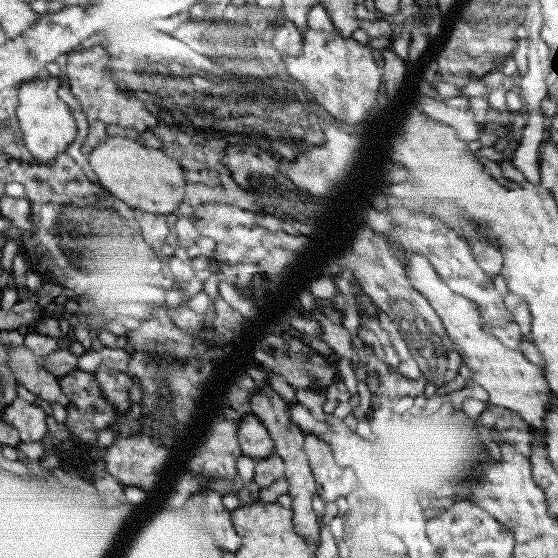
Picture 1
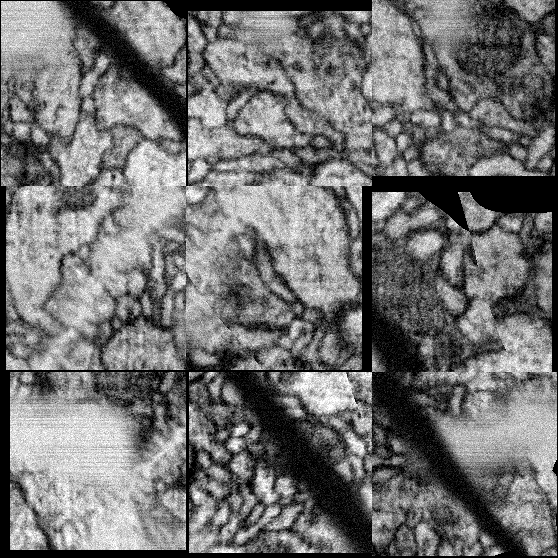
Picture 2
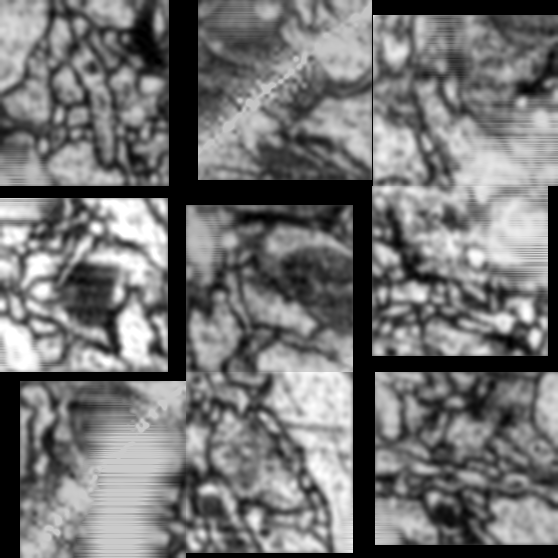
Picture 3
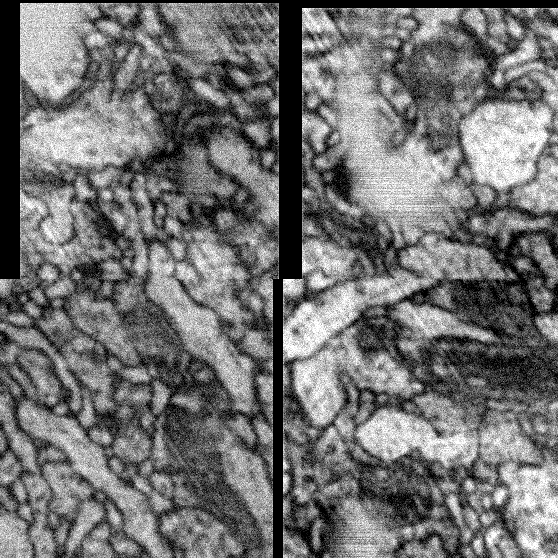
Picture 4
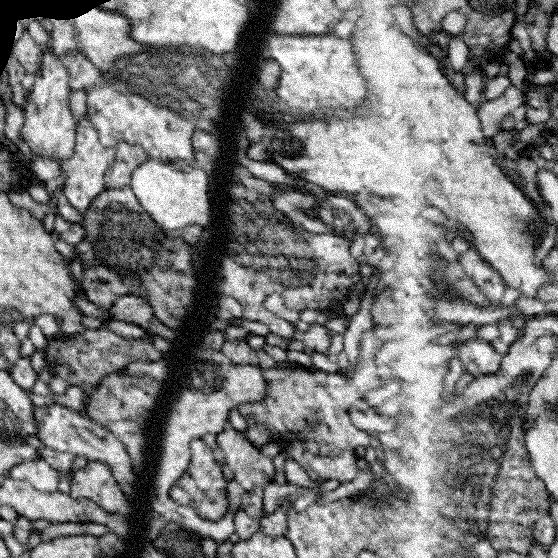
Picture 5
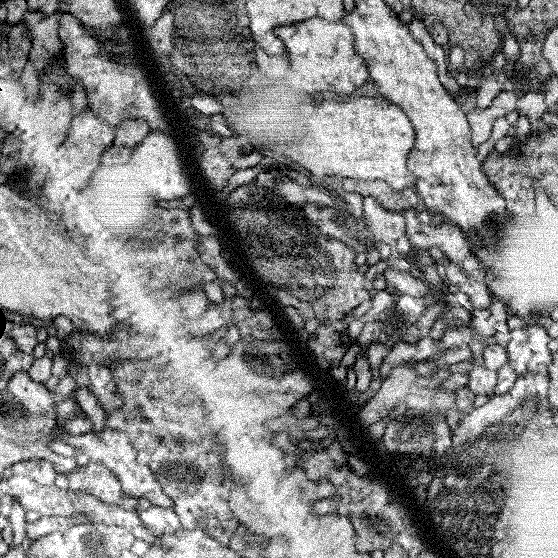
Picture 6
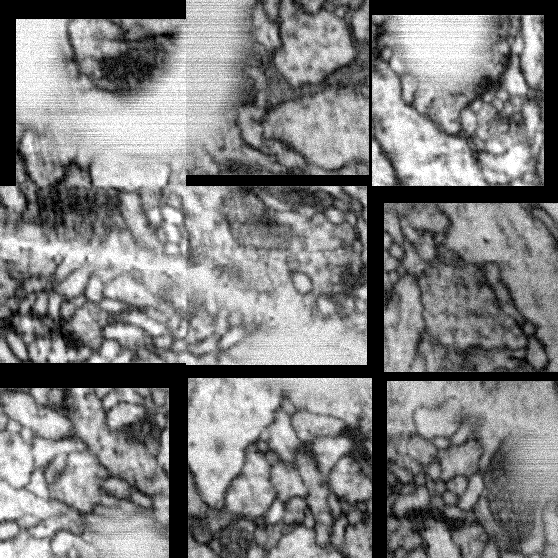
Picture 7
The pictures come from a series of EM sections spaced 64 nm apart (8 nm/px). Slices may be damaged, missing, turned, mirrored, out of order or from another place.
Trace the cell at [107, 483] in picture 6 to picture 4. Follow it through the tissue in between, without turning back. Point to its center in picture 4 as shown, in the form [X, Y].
[430, 156]

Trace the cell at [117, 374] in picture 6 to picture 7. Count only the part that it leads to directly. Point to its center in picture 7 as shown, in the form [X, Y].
[133, 460]

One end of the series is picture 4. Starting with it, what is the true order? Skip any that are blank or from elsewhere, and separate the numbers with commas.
4, 1, 3, 7, 2, 5, 6

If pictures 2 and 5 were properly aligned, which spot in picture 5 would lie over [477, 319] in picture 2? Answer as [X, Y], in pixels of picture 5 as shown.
[289, 84]

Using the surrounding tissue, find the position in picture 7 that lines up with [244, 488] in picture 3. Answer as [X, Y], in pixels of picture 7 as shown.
[459, 329]

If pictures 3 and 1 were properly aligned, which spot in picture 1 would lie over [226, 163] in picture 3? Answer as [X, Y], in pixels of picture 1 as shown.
[217, 197]

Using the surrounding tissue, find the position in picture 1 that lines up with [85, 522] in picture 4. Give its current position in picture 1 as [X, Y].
[354, 516]

